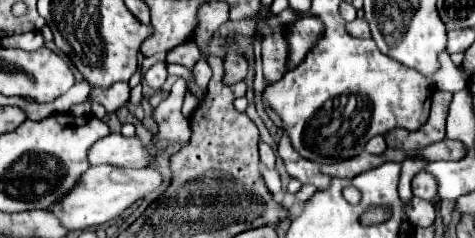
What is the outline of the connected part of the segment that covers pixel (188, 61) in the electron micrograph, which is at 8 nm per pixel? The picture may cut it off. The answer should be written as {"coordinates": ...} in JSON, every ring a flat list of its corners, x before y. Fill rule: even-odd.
{"coordinates":[[189,41,189,43,174,47,174,51,168,53,168,59,166,59,166,61,168,61,168,63,180,63,180,65,184,65,186,69,192,69,201,56,202,53,196,43],[192,54,194,57,191,56]]}

